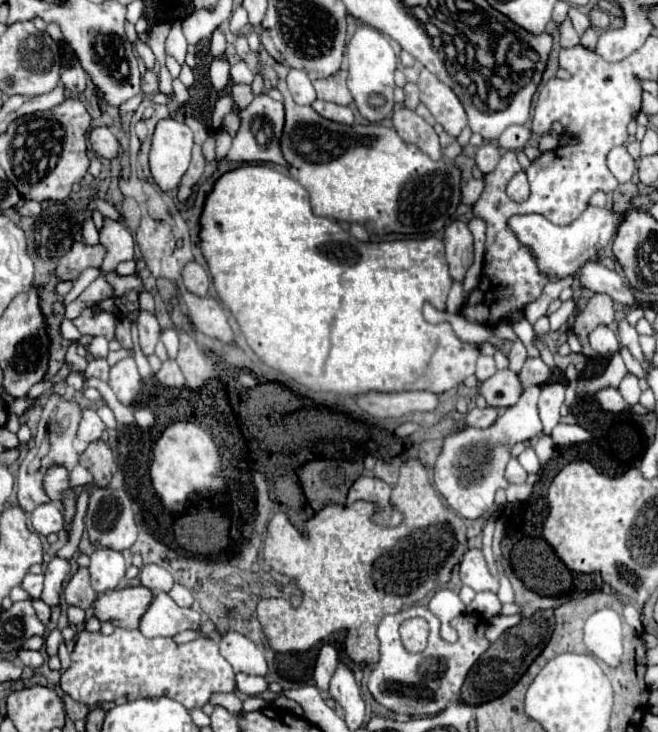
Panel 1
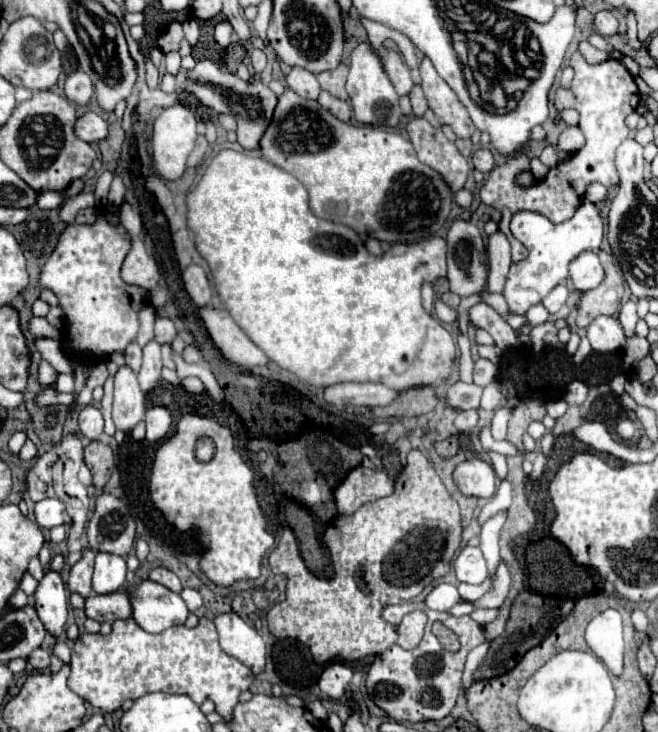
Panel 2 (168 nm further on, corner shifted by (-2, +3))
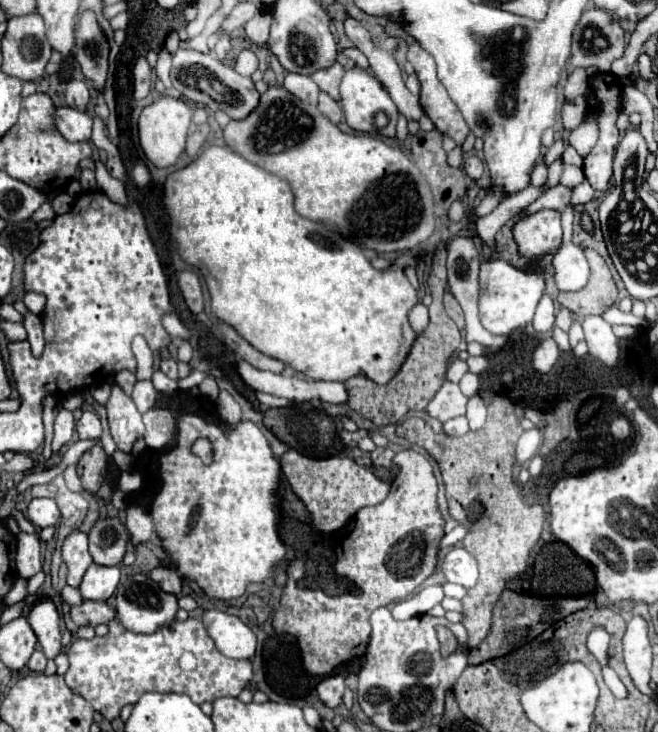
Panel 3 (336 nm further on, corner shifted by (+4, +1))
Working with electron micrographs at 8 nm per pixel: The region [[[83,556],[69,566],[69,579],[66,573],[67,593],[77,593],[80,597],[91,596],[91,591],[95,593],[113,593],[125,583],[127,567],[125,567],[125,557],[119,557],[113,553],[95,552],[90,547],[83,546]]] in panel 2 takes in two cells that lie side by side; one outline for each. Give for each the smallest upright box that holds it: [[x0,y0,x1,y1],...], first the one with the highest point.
[[65,546,96,600],[92,552,125,593]]

